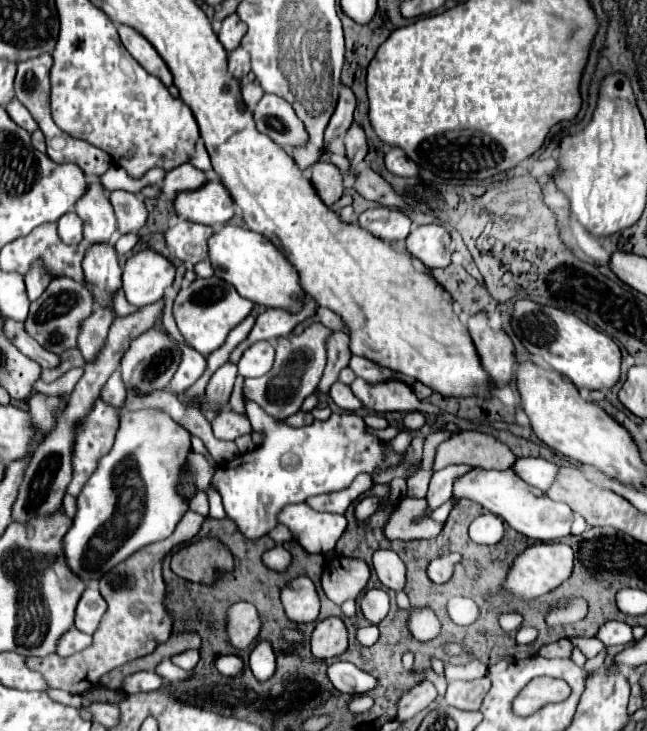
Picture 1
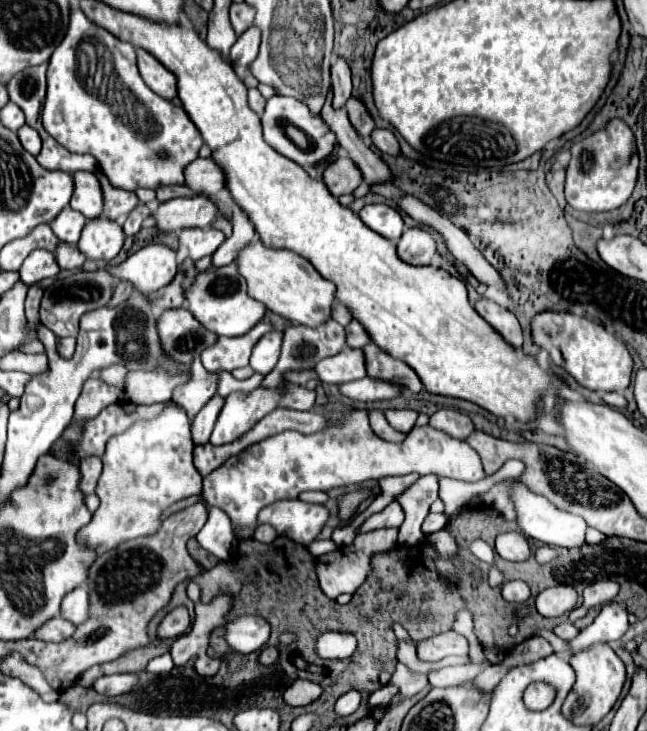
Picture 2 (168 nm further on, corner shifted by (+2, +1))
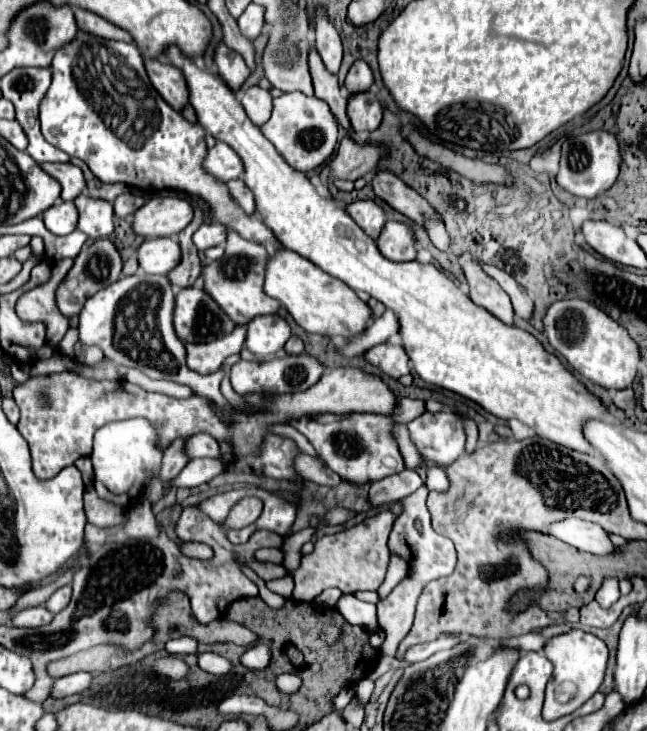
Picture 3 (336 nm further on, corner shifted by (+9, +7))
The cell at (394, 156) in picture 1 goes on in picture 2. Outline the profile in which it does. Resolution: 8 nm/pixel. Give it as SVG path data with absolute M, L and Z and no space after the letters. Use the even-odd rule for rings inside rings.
M375 129L371 133L371 141L373 145L381 151L381 153L387 153L387 155L401 155L401 149L399 149L399 141L395 139L395 135L391 131L385 131L385 129Z

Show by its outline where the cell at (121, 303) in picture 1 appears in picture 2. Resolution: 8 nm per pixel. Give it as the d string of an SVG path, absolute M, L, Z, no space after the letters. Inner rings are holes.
M61 243L55 257L57 257L59 267L67 269L67 271L73 271L85 263L85 259L79 255L79 249L75 245L67 245L67 243Z

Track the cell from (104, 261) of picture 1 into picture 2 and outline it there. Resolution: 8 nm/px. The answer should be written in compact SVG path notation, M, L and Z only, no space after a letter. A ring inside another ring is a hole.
M99 217L85 223L77 247L87 259L107 263L117 257L123 247L123 241L123 229L115 221Z

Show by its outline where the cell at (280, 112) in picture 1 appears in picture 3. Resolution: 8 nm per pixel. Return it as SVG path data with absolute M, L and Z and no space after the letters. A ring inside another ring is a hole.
M300 91L274 99L272 117L260 127L260 131L292 169L304 173L320 167L334 153L338 143L338 123L328 103L320 101L318 97L306 97Z

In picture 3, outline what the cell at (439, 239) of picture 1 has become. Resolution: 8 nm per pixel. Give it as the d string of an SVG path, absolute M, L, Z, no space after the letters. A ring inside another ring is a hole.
M386 221L378 239L376 239L376 245L386 259L392 259L392 261L412 261L412 259L416 259L414 235L404 223Z

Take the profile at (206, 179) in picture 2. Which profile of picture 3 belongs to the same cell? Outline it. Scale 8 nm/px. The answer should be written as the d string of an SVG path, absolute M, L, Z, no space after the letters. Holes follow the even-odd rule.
M218 141L208 151L208 157L204 161L204 169L208 173L212 173L216 179L226 183L230 179L238 179L244 173L244 163L238 157L238 153L234 149L230 149L230 145L224 145Z

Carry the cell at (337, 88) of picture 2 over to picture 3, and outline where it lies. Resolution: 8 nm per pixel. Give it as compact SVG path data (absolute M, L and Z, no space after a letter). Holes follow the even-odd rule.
M322 5L316 7L314 17L314 47L318 49L324 65L330 73L338 73L340 61L342 61L342 43L336 27L330 23L330 17Z

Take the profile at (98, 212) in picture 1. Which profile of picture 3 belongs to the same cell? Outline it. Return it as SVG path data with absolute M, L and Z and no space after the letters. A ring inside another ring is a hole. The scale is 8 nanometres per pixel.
M46 163L46 165L40 165L50 177L54 177L56 181L60 181L62 185L62 199L64 201L74 201L76 195L84 193L86 189L86 181L84 181L84 175L82 171L72 165L72 163Z

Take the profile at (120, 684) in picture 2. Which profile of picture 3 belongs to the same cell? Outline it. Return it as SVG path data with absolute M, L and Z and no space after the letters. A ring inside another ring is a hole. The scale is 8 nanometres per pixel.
M76 673L76 675L66 675L54 681L52 689L50 689L50 697L54 699L62 699L68 695L76 695L84 689L88 689L88 683L92 683L92 675L90 673Z

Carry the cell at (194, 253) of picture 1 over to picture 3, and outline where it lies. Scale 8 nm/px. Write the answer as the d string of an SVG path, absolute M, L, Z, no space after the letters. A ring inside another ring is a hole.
M204 223L196 233L194 233L194 243L200 251L206 251L210 247L224 247L226 245L226 235L228 235L228 229L224 225L218 225L218 223Z

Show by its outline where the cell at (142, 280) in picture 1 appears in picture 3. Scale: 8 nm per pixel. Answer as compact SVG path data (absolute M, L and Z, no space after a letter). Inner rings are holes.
M176 237L144 239L138 249L140 269L152 275L166 275L180 263L180 243Z

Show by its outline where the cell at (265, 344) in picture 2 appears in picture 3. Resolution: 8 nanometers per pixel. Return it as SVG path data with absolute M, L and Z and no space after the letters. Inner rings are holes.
M280 315L254 317L246 325L246 347L258 357L272 357L290 339L290 325Z

